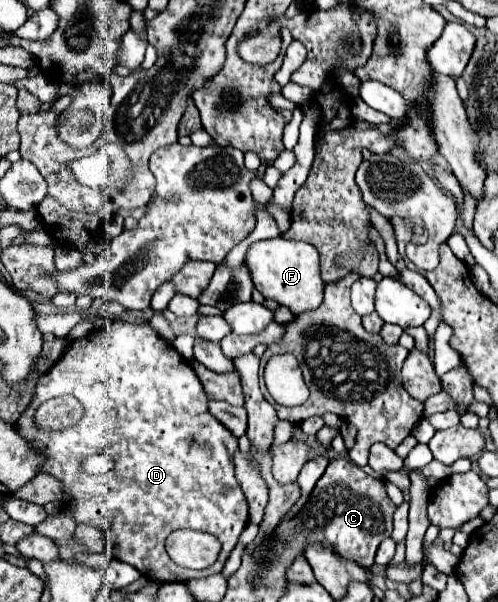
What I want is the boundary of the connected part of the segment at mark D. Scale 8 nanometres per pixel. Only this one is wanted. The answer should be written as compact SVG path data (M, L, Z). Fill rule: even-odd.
M111 322L103 330L93 330L87 336L69 342L63 356L37 380L35 396L17 424L23 436L47 454L43 472L61 480L69 492L71 502L65 510L71 512L77 524L99 526L107 534L109 554L113 558L135 566L143 576L155 582L187 582L221 572L241 530L249 522L249 506L235 478L233 458L237 452L237 438L209 412L209 402L191 364L177 354L173 344L159 338L149 324ZM63 394L71 394L81 402L85 410L83 418L65 430L39 428L33 418L39 404ZM89 454L107 454L115 462L113 470L103 476L81 474L79 462ZM181 528L213 534L223 546L219 560L205 570L177 566L165 552L165 538Z

